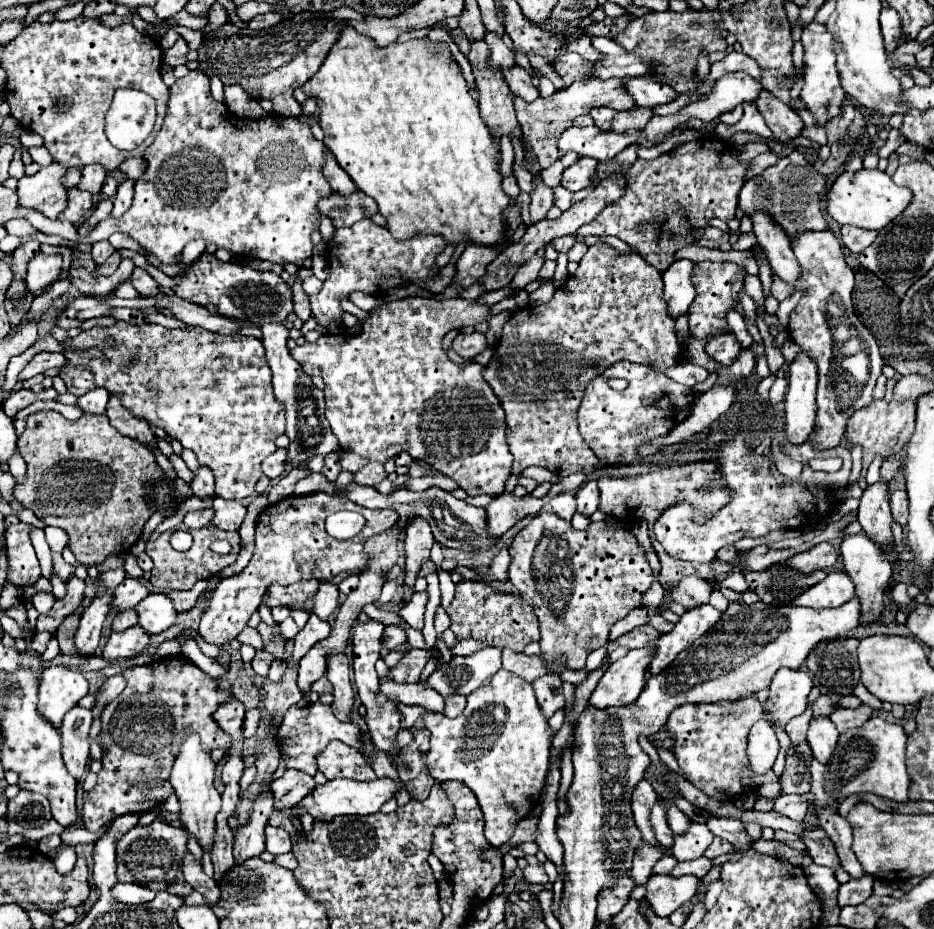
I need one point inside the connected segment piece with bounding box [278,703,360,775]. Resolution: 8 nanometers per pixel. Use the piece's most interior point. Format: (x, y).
(304, 733)

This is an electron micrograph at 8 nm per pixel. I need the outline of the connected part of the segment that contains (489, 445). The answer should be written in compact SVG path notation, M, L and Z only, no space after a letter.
M406 297L406 299L400 299L400 301L390 301L390 303L384 303L382 307L374 309L372 311L372 317L364 321L364 327L362 327L362 333L358 335L352 335L352 337L344 337L344 335L322 335L318 341L314 343L304 343L304 345L296 345L290 355L302 365L302 369L308 373L308 375L320 375L324 379L324 395L326 395L326 419L330 421L330 427L332 427L332 433L336 435L336 439L340 441L340 447L342 451L352 451L360 457L364 457L367 460L366 466L361 470L354 473L353 482L358 485L376 487L378 483L386 479L387 474L384 470L384 463L386 459L394 457L394 445L398 445L402 451L410 453L416 461L426 461L430 463L434 469L442 471L444 475L452 477L470 497L476 497L476 495L500 495L504 491L504 483L510 475L510 467L512 467L512 453L508 451L508 443L506 443L506 419L504 419L504 411L502 411L502 405L500 405L500 399L494 395L492 387L486 383L484 379L484 365L480 363L454 363L448 359L444 347L442 347L442 339L444 335L454 329L454 327L474 327L476 323L484 323L484 321L490 321L490 305L486 303L478 303L476 299L462 299L462 297L454 297L454 299L426 299L426 297Z

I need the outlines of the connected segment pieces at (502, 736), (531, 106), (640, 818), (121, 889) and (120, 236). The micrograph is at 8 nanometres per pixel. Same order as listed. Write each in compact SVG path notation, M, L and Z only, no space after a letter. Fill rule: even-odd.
M500 669L488 685L468 695L468 705L460 717L450 719L444 713L426 713L424 727L430 731L430 751L426 759L430 775L438 781L454 779L464 783L476 795L484 813L484 835L488 843L494 847L506 843L516 823L524 819L534 801L540 799L550 769L552 729L532 685ZM488 731L496 731L490 749L480 747L480 743L488 743Z
M590 79L590 81L576 81L572 83L570 87L562 89L562 91L556 91L554 97L550 99L536 99L534 103L526 103L524 99L516 97L516 103L514 103L514 109L516 109L516 117L518 117L518 123L522 127L522 133L524 133L524 139L530 141L532 149L534 149L534 155L538 157L538 163L542 169L548 169L556 159L559 159L560 154L557 147L558 133L564 129L564 127L570 127L574 117L580 117L580 115L588 115L588 111L592 107L600 107L600 105L606 105L606 107L612 107L616 111L628 111L634 107L634 101L630 99L630 95L624 91L622 87L622 81L624 79L608 79L608 81L600 81L600 79Z
M640 781L634 791L632 791L632 813L634 813L634 819L636 819L636 827L640 829L642 837L648 841L648 843L658 843L654 839L654 833L650 829L650 821L648 821L648 813L652 809L652 805L656 803L658 795L656 791L652 789L652 785L648 781Z
M116 883L112 887L112 897L120 903L126 903L126 905L140 905L140 903L146 903L154 897L156 893L142 887L142 885L136 885L136 883Z
M116 232L110 236L109 241L115 249L132 249L138 252L139 254L143 255L143 252L138 242L136 242L134 239L132 239L125 233Z

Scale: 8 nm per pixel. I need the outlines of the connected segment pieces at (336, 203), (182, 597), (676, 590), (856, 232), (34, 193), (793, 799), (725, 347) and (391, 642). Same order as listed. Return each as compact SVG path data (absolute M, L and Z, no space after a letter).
M356 191L348 197L332 193L328 199L322 199L318 203L318 209L320 209L320 213L324 213L332 219L332 225L336 229L338 227L350 227L356 221L364 219L364 215L372 217L374 213L378 213L376 201L368 195L364 195L362 191Z
M213 577L207 580L200 580L190 591L164 591L164 589L152 589L152 591L162 591L166 595L172 595L174 607L178 613L192 609L197 602L198 597L204 593L205 588Z
M686 575L678 583L670 585L666 599L676 601L676 603L684 605L686 609L692 609L692 607L706 605L708 599L710 599L710 593L712 593L710 581L704 581L696 575Z
M844 225L840 229L842 235L842 243L852 251L852 253L860 253L864 251L874 239L876 239L876 231L866 231L866 229L858 229L852 225Z
M52 161L36 175L22 177L16 191L20 205L38 209L48 219L56 219L68 203L68 187L64 185L68 169L70 167Z
M782 795L774 803L774 811L792 821L802 821L808 813L808 803L800 795Z
M728 331L724 335L716 335L712 337L712 341L706 345L706 353L710 357L714 357L718 363L722 365L732 365L738 357L738 353L742 351L740 341L736 339L734 331Z
M388 625L386 631L384 631L384 637L382 637L382 643L388 647L388 649L394 649L402 643L406 643L406 631L398 625Z

